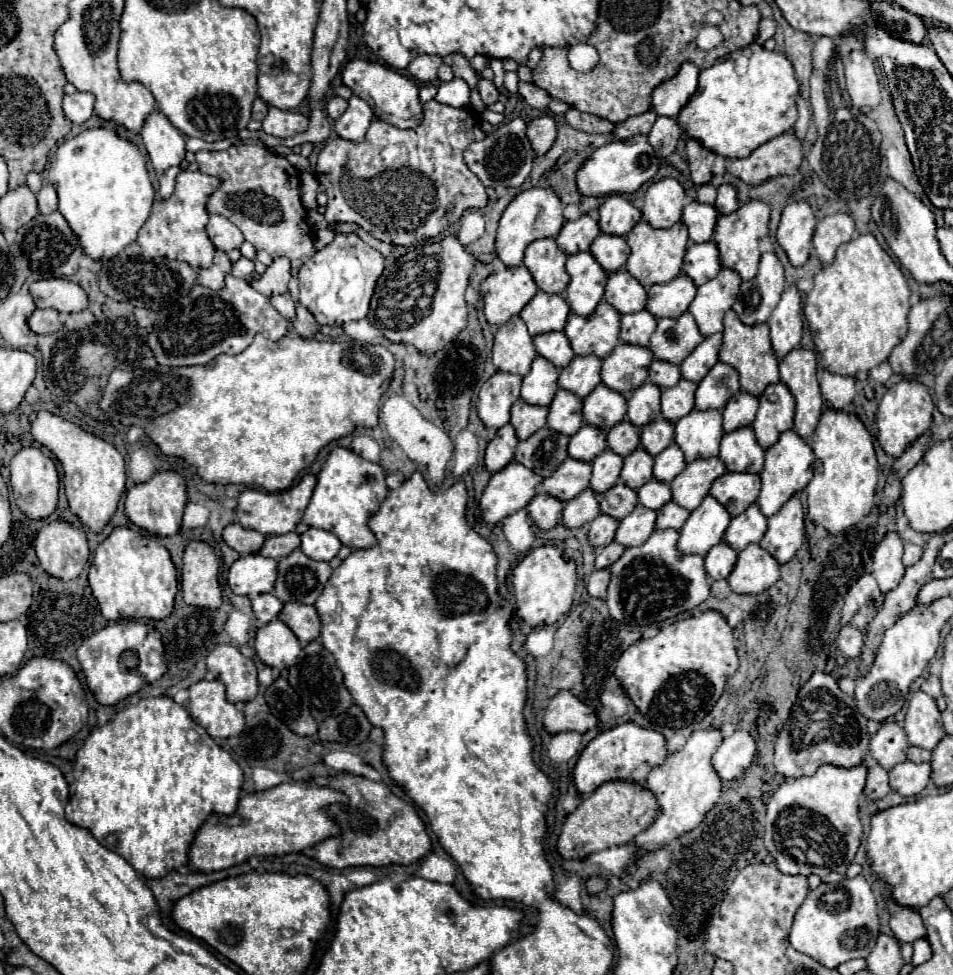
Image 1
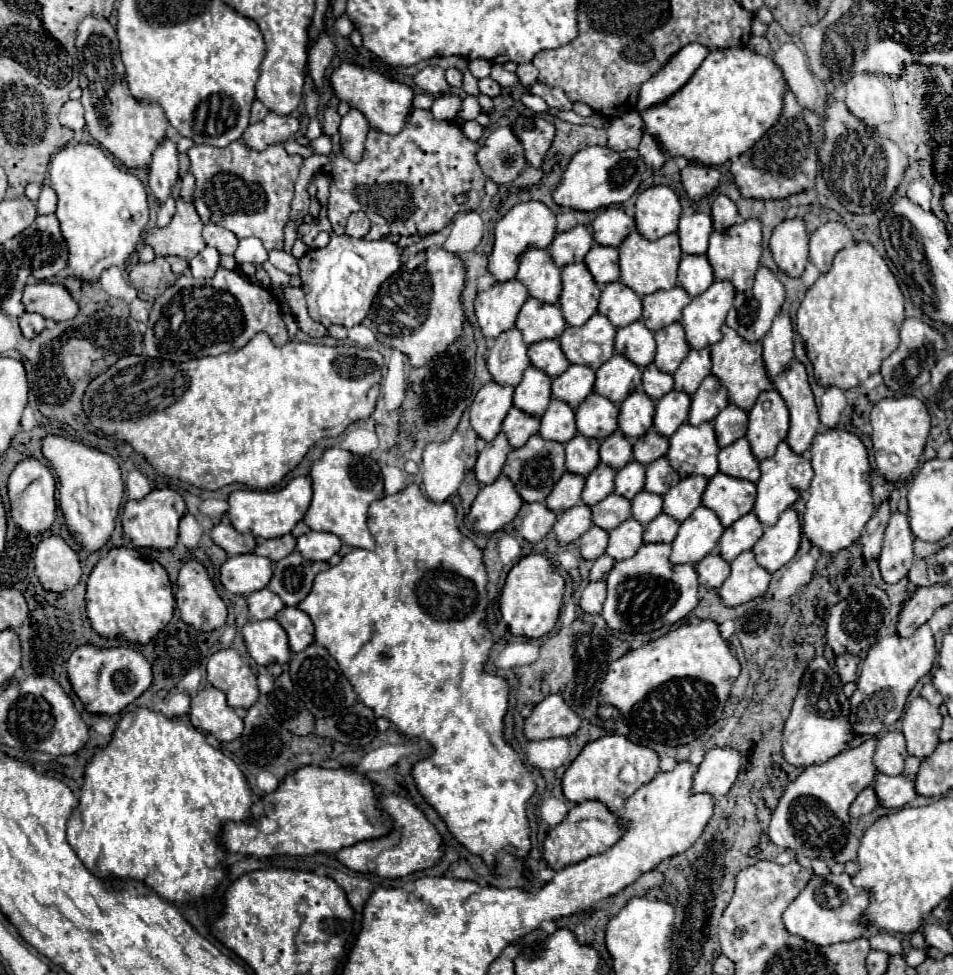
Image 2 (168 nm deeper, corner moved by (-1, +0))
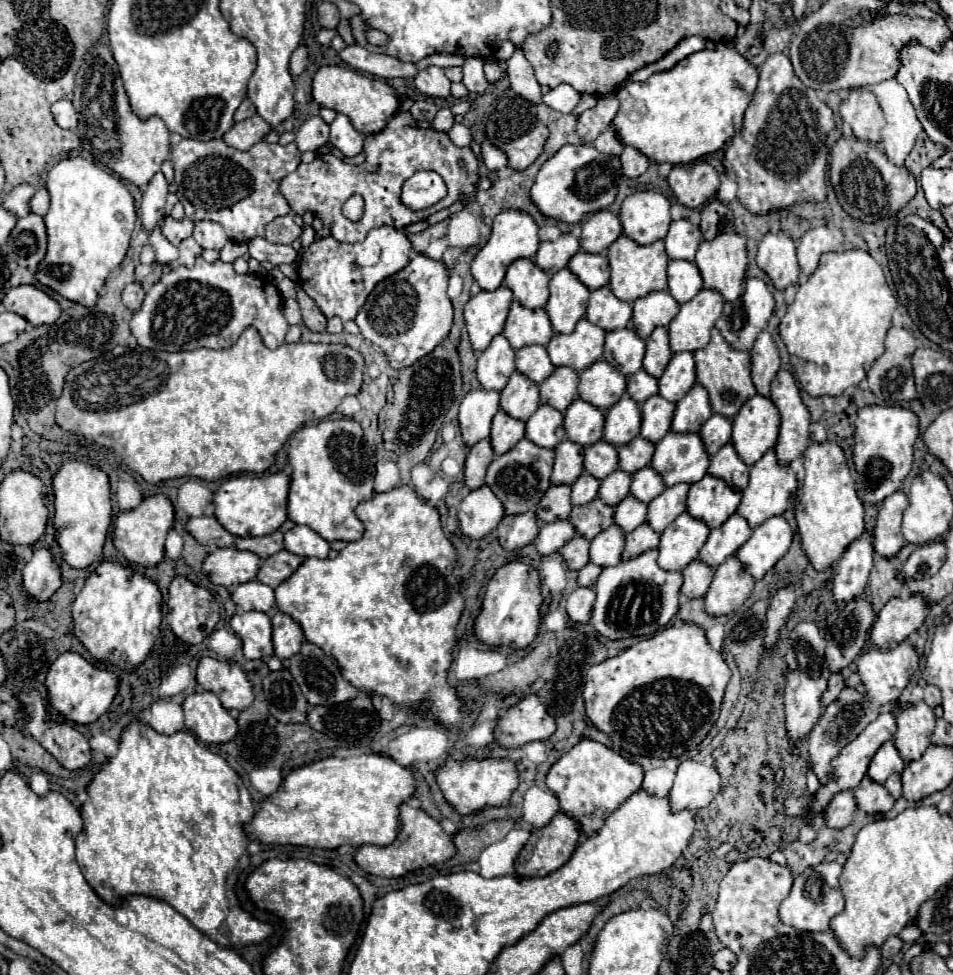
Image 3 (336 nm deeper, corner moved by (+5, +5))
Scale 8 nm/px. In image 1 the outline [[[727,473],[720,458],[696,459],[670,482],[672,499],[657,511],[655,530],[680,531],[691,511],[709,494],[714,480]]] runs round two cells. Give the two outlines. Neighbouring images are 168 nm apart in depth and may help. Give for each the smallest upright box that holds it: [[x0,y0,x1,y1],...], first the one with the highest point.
[[669,456,727,512],[655,500,691,531]]

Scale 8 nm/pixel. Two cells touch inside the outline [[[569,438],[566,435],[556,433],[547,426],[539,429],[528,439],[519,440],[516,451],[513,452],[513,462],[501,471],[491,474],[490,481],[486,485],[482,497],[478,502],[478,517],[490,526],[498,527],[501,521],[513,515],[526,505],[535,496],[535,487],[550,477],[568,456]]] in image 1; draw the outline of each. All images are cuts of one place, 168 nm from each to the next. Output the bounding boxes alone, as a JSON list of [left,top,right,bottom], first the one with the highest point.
[[513,426,569,479],[478,462,542,527]]

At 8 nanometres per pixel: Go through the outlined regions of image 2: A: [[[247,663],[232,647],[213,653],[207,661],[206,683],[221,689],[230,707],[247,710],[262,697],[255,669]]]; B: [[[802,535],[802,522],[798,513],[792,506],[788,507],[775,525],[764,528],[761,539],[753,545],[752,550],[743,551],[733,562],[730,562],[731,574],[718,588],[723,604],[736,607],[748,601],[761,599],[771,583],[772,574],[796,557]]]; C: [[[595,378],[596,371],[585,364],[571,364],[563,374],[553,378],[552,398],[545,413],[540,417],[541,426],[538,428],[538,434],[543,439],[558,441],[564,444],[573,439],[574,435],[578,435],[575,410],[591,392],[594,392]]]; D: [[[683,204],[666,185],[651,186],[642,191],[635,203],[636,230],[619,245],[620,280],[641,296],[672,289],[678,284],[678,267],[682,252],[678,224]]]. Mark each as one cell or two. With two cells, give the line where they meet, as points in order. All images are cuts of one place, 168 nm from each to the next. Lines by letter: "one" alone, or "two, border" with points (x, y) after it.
A: one
B: two, border (752, 550), (755, 559), (771, 574)
C: two, border (552, 397), (555, 396), (564, 400), (574, 410)
D: two, border (635, 230), (638, 230), (651, 240), (670, 232), (676, 232)

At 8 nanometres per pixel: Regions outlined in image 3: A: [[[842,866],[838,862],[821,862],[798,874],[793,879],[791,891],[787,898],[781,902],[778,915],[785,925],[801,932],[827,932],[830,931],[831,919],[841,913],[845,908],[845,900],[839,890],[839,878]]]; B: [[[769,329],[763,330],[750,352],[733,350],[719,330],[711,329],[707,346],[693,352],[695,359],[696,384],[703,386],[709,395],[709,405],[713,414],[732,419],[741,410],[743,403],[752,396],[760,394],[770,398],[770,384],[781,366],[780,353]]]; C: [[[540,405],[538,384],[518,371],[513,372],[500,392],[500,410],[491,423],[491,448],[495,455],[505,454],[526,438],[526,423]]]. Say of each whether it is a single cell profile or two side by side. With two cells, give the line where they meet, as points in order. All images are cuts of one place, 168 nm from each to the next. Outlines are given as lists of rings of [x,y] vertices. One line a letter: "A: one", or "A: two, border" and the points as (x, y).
A: one
B: two, border (750, 352), (749, 375), (757, 393)
C: two, border (500, 409), (512, 417), (526, 422)

